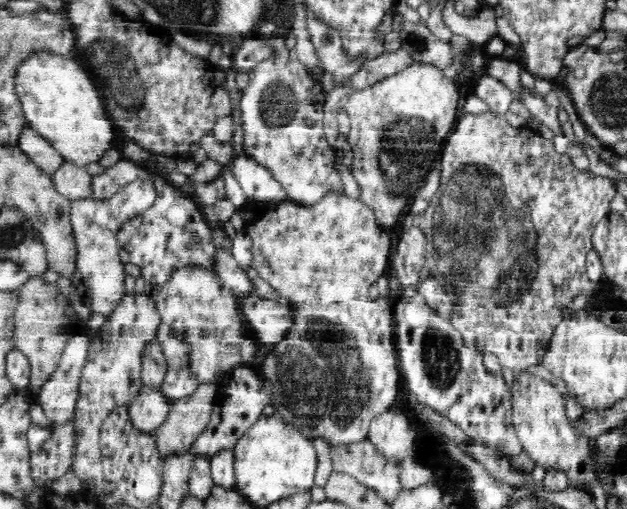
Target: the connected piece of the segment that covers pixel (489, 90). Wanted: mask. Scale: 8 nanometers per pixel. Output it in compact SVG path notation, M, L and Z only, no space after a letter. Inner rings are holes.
M488 75L480 77L478 82L472 93L483 101L489 113L499 117L505 116L512 102L511 91L499 80Z

